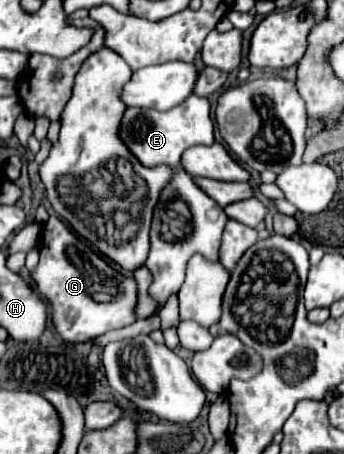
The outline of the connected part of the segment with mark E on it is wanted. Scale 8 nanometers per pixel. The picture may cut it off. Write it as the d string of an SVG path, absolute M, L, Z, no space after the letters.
M189 96L189 100L185 100L185 104L179 104L177 108L159 112L159 110L151 110L151 108L127 108L125 116L121 118L121 140L125 140L125 146L129 148L129 152L133 152L133 156L137 156L137 160L141 160L141 164L145 164L147 168L165 164L171 166L173 170L179 166L181 154L191 148L191 146L199 146L199 144L213 144L213 122L209 116L209 102L207 98L201 96Z

